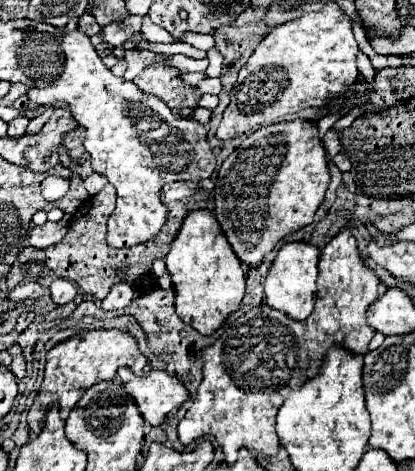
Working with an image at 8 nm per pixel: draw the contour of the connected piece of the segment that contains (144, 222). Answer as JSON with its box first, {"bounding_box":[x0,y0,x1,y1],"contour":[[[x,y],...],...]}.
{"bounding_box":[28,30,216,248],"contour":[[[80,30],[64,34],[62,48],[66,54],[62,82],[44,90],[30,90],[28,98],[38,104],[70,104],[78,124],[88,130],[84,148],[92,158],[92,168],[104,174],[118,194],[116,210],[108,220],[110,246],[122,248],[152,240],[166,222],[166,208],[160,202],[162,184],[174,180],[200,182],[212,176],[216,156],[206,142],[208,130],[194,118],[172,114],[158,96],[142,92],[134,82],[114,76]]]}

